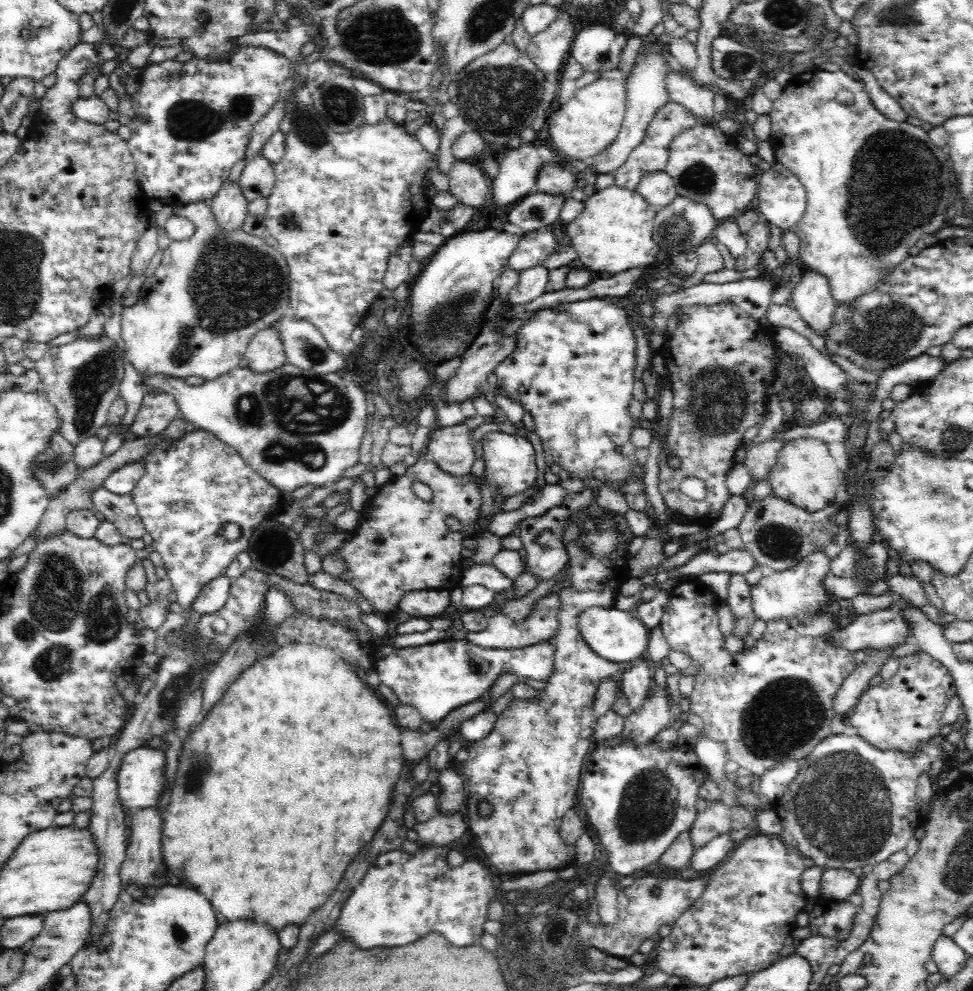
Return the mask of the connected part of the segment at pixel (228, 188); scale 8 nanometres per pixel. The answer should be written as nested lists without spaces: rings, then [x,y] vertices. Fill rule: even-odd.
[[[228,179],[218,190],[213,201],[211,212],[219,222],[219,228],[223,232],[240,230],[246,216],[249,215],[247,213],[249,201],[244,197],[238,181]]]

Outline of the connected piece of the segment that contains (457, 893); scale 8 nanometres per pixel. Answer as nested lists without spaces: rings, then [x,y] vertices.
[[[424,843],[414,854],[406,853],[401,848],[381,854],[340,910],[335,924],[338,925],[342,938],[354,940],[364,950],[374,946],[404,946],[430,932],[440,932],[454,946],[479,944],[479,938],[485,933],[482,926],[487,921],[488,905],[492,899],[496,899],[494,882],[490,872],[478,862],[464,862],[450,868],[446,857],[453,847],[454,845],[428,847]]]

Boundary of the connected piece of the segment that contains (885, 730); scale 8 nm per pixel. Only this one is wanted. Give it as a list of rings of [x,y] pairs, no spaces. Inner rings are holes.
[[[918,651],[914,654],[898,657],[898,664],[898,670],[896,670],[896,673],[893,674],[892,678],[889,680],[883,680],[884,682],[882,682],[880,686],[869,687],[864,694],[860,696],[857,704],[853,707],[852,711],[845,717],[845,719],[850,726],[856,728],[857,735],[860,738],[863,738],[865,742],[870,744],[870,746],[876,747],[877,750],[900,751],[904,753],[904,755],[908,755],[908,757],[914,757],[921,750],[923,745],[929,744],[935,736],[940,735],[940,720],[950,702],[950,699],[955,696],[957,691],[952,679],[952,675],[950,675],[950,671],[946,669],[946,666],[942,665],[940,661],[936,661],[936,659],[932,658],[932,656],[928,655],[928,653],[924,651]]]

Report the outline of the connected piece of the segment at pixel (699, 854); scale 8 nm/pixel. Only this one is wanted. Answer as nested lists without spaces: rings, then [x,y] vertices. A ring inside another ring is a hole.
[[[731,832],[716,836],[706,845],[695,849],[691,858],[691,866],[697,872],[709,873],[718,864],[724,862],[729,853],[735,849],[738,842],[730,836]]]

